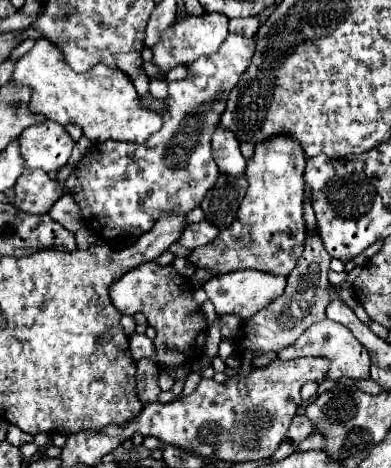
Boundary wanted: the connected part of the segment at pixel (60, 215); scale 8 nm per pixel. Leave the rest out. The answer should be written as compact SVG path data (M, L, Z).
M70 193L62 195L50 209L50 217L54 221L60 221L64 227L68 227L68 231L78 231L82 227L82 215L80 215L80 207L74 201L74 197Z

